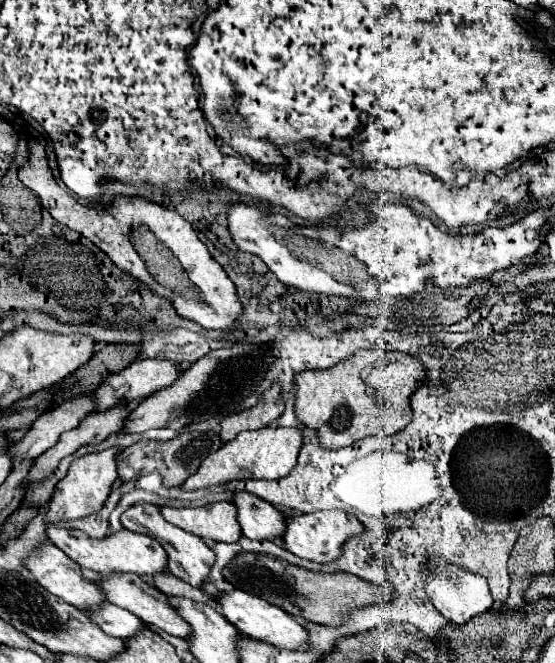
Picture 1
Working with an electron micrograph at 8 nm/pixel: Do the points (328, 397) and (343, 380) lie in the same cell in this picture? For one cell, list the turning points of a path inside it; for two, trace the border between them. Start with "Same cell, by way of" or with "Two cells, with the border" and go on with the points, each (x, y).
Same cell, by way of (329, 391)

